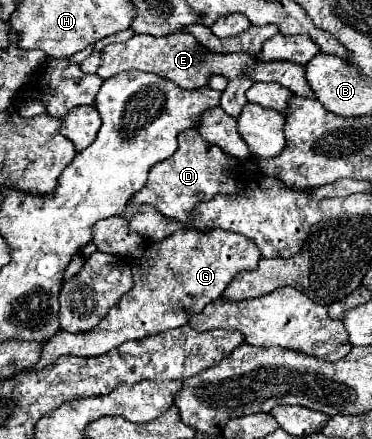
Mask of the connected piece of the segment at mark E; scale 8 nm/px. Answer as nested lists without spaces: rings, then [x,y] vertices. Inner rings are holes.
[[[173,32],[173,34],[163,36],[163,38],[155,38],[149,34],[135,34],[133,38],[129,38],[123,44],[105,46],[97,74],[103,80],[107,80],[109,76],[115,76],[123,70],[155,72],[155,74],[165,76],[171,82],[175,82],[177,86],[187,88],[187,90],[205,86],[209,74],[221,74],[225,78],[235,78],[235,76],[247,74],[255,82],[277,82],[277,84],[289,88],[291,92],[295,92],[295,96],[315,98],[315,92],[311,90],[311,86],[307,84],[307,78],[305,78],[305,66],[291,64],[291,62],[263,64],[261,60],[255,60],[253,56],[247,56],[247,54],[213,54],[213,52],[207,52],[201,44],[197,44],[197,40],[187,32]]]

